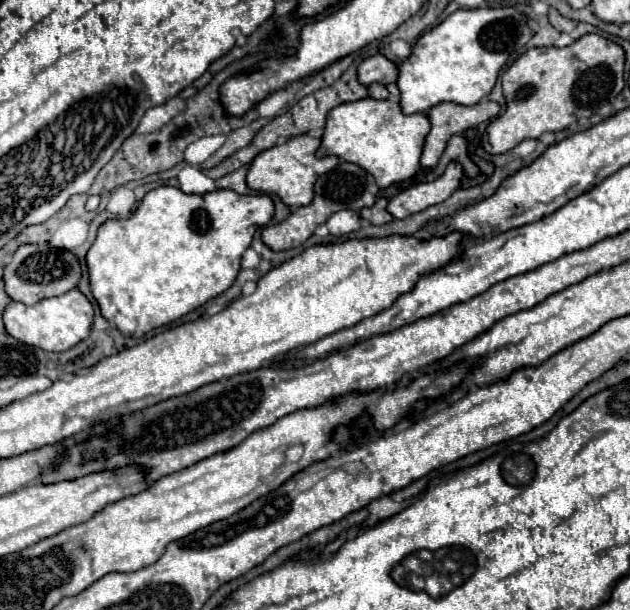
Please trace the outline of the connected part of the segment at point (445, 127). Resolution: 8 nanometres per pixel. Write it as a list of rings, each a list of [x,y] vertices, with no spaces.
[[[483,99],[477,105],[465,107],[457,103],[439,103],[435,105],[427,117],[431,121],[431,131],[425,139],[423,155],[421,155],[421,165],[423,167],[435,167],[443,155],[443,149],[447,147],[447,141],[463,133],[479,123],[485,123],[493,117],[499,115],[501,105],[491,99]]]

